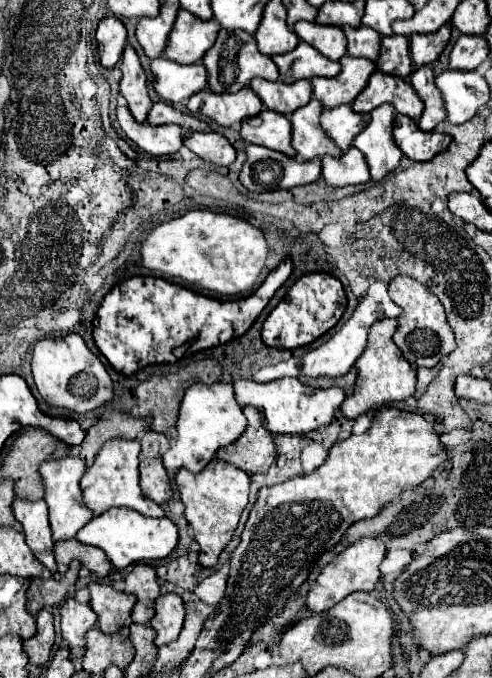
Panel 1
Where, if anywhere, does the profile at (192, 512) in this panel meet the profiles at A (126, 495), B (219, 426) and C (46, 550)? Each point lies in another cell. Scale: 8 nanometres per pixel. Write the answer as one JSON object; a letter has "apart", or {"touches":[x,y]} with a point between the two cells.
{"A":"apart","B":{"touches":[197,471]},"C":"apart"}

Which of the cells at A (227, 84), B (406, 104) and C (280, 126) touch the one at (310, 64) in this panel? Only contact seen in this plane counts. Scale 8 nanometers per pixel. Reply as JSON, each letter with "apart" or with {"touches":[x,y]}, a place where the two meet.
{"A":{"touches":[276,67]},"B":"apart","C":"apart"}

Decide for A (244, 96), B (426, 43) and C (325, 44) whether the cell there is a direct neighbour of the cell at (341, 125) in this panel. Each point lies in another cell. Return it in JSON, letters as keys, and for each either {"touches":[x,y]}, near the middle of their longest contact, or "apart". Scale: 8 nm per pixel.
{"A":"apart","B":"apart","C":"apart"}

